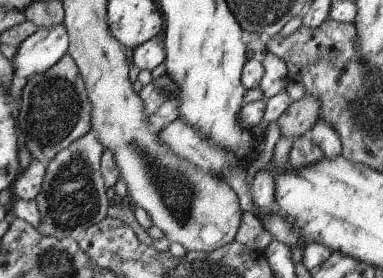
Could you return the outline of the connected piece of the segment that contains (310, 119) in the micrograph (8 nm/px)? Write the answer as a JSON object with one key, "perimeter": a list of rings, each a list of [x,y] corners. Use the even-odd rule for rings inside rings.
{"perimeter":[[[304,93],[302,98],[291,101],[286,111],[276,120],[279,135],[292,139],[304,135],[317,121],[318,113],[320,113],[318,97]]]}

